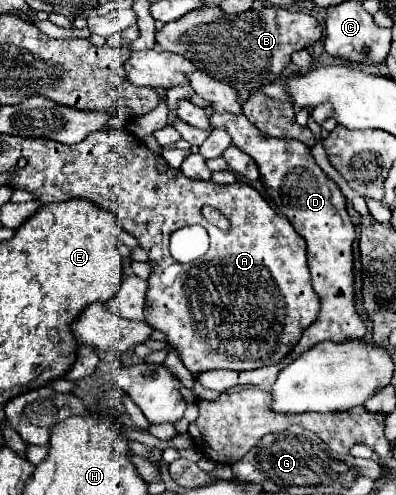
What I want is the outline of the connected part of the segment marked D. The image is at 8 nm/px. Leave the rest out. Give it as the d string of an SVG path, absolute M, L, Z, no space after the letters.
M243 113L239 115L217 115L211 117L213 129L225 129L233 145L251 155L259 167L259 179L271 197L271 201L277 205L277 209L291 221L295 231L305 239L307 243L307 263L311 271L313 289L321 299L321 309L317 319L305 329L299 343L293 347L293 351L277 365L261 367L257 371L205 371L205 375L199 375L199 383L207 389L213 389L217 393L225 393L231 387L237 385L251 385L251 387L263 387L269 389L279 371L297 359L303 351L311 349L313 345L321 341L343 341L343 339L363 339L367 333L367 327L363 319L359 317L355 309L355 275L353 275L353 251L351 245L355 241L355 227L351 223L351 217L347 213L347 199L343 197L341 189L321 171L321 167L315 163L311 151L301 141L291 139L275 139L263 135Z

